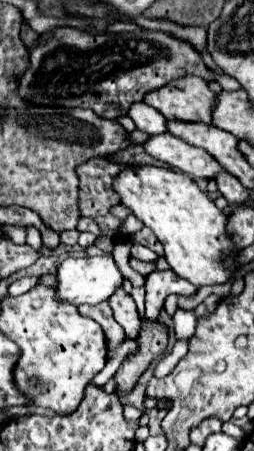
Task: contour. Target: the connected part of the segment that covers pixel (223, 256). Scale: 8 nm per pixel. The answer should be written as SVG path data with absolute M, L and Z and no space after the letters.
M128 164L114 178L112 186L120 202L162 242L164 256L180 278L190 280L198 288L232 278L234 254L226 232L226 214L202 194L188 174L148 164Z

